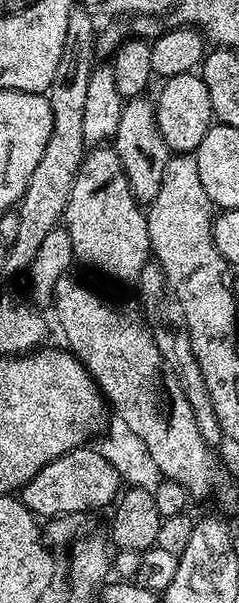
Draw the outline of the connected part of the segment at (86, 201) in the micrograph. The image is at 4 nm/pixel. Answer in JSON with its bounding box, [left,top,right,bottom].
[63,146,151,281]

